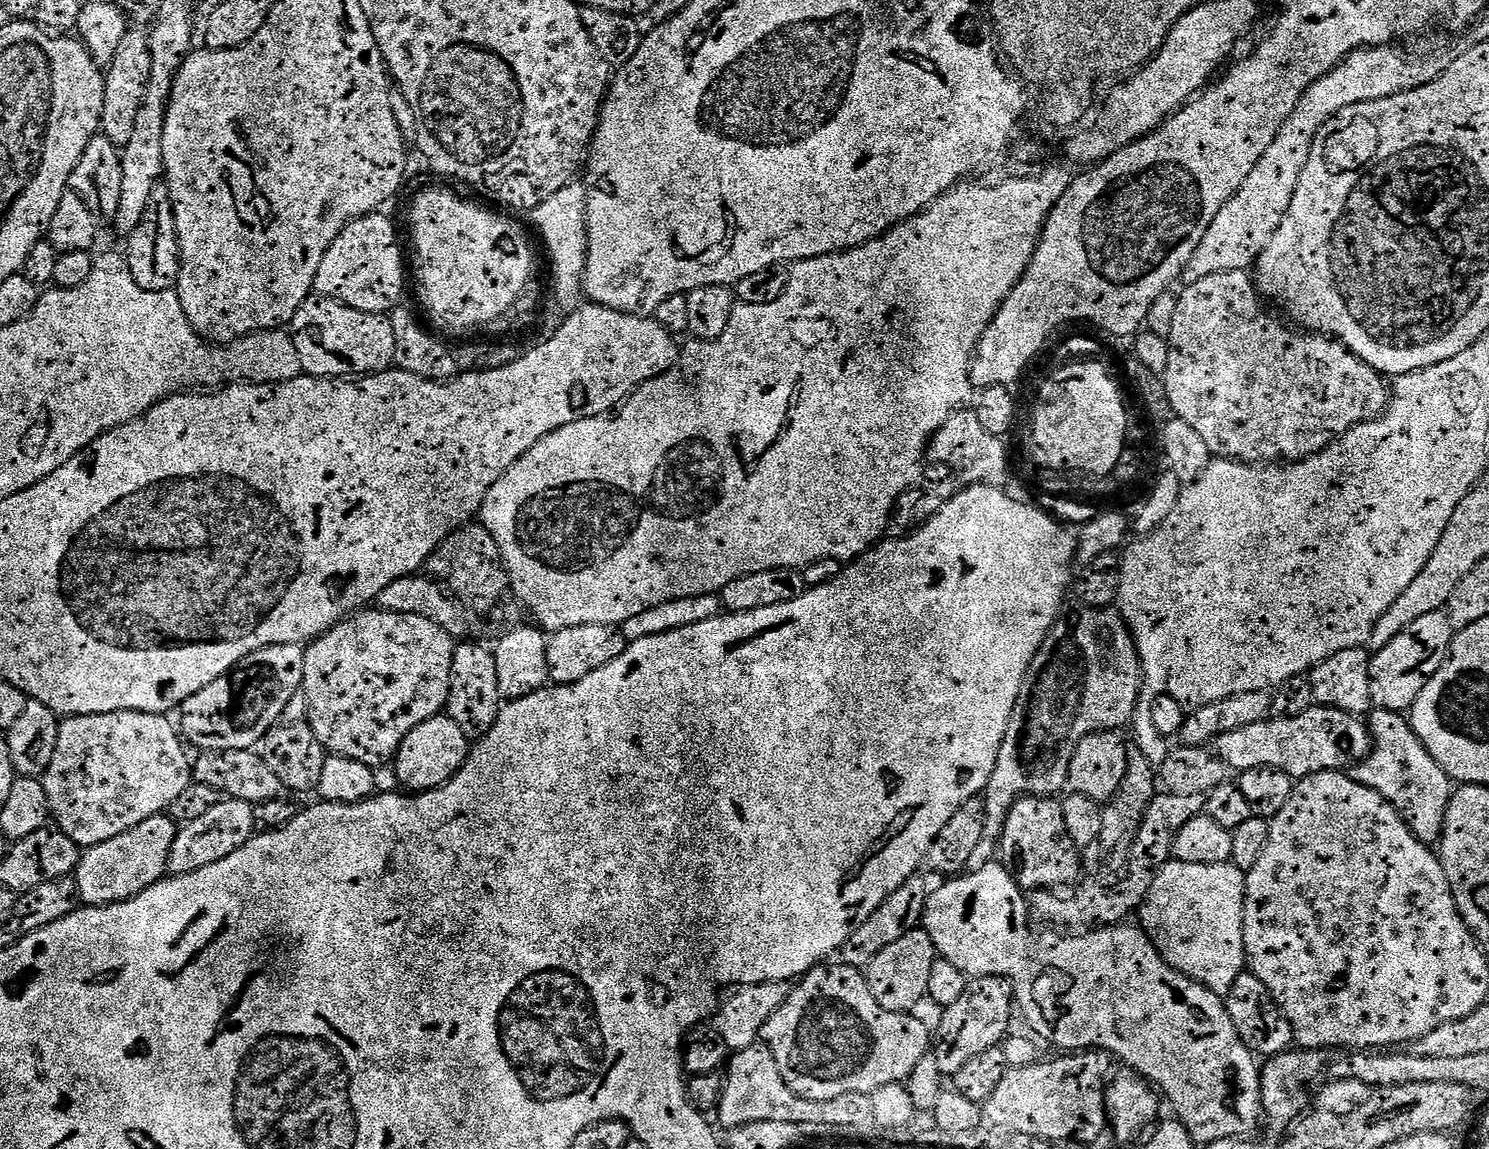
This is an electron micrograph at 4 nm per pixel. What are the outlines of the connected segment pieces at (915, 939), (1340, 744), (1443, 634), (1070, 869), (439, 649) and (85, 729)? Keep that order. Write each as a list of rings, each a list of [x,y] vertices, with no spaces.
[[[913,930],[903,934],[902,938],[886,946],[866,967],[866,979],[870,994],[882,1006],[891,1012],[911,1013],[912,1008],[928,991],[928,975],[938,959],[936,947],[928,933]]]
[[[1305,707],[1296,716],[1259,720],[1254,726],[1242,726],[1242,730],[1222,734],[1214,742],[1216,759],[1236,774],[1255,768],[1273,768],[1296,782],[1306,776],[1347,769],[1353,763],[1352,752],[1358,751],[1364,740],[1357,717],[1334,707],[1311,707]]]
[[[1440,612],[1426,614],[1418,618],[1418,622],[1410,622],[1410,626],[1390,638],[1386,646],[1375,649],[1376,657],[1367,661],[1366,681],[1371,707],[1381,708],[1384,712],[1407,713],[1418,694],[1422,694],[1426,682],[1440,669],[1449,647],[1450,629]]]
[[[1022,796],[1002,821],[1000,852],[1009,860],[1007,863],[1014,869],[1014,879],[1021,889],[1056,888],[1070,883],[1076,868],[1078,872],[1077,857],[1075,860],[1068,856],[1062,808],[1056,802],[1052,798]]]
[[[361,610],[340,621],[329,632],[311,641],[304,648],[304,686],[302,700],[308,703],[308,716],[306,723],[312,728],[313,734],[318,738],[320,745],[331,755],[344,756],[347,760],[353,760],[373,770],[379,769],[379,764],[384,764],[395,757],[398,746],[414,730],[414,726],[422,726],[430,718],[441,715],[445,711],[448,702],[448,687],[450,686],[450,666],[452,665],[452,649],[454,640],[451,640],[449,629],[441,628],[439,624],[430,622],[421,616],[410,614],[394,614],[393,612],[381,612],[379,610]]]
[[[111,712],[61,719],[56,729],[54,754],[42,777],[48,810],[51,819],[56,819],[55,827],[87,850],[110,838],[118,838],[118,834],[138,826],[138,822],[146,822],[146,818],[167,813],[174,798],[190,783],[190,760],[184,757],[183,750],[173,721],[164,714]]]

